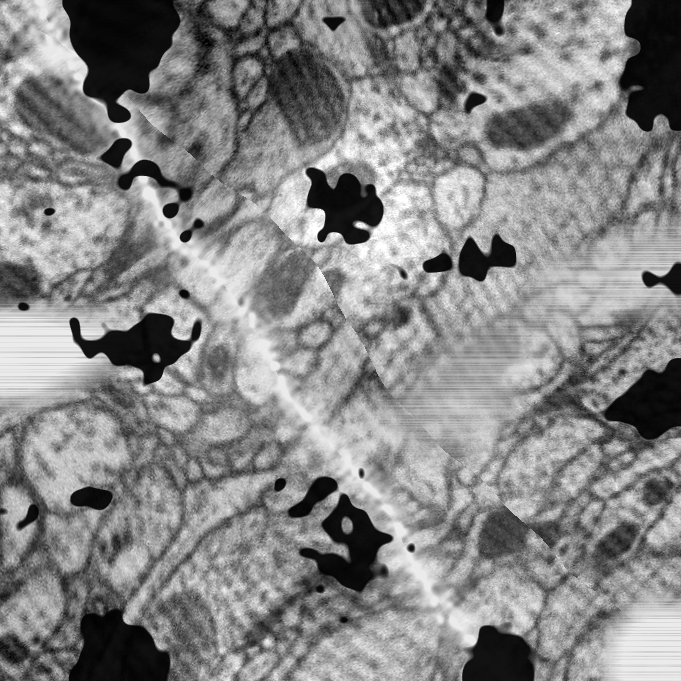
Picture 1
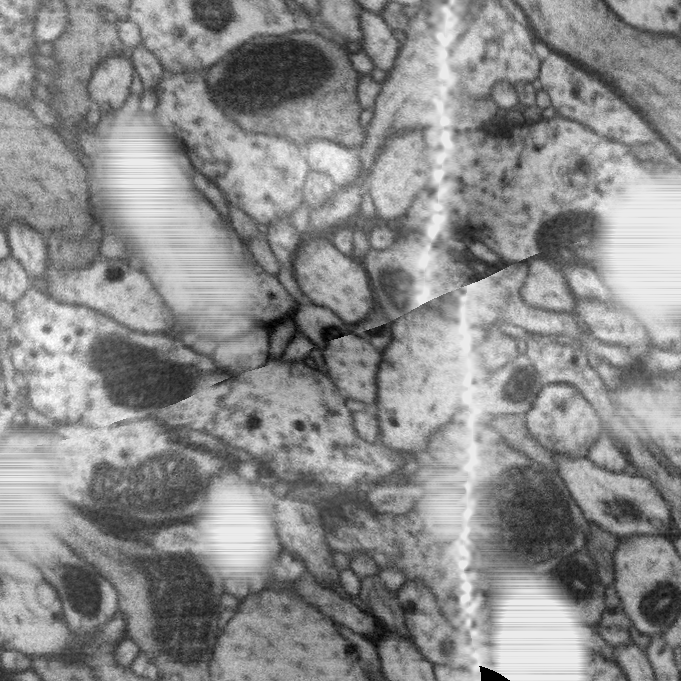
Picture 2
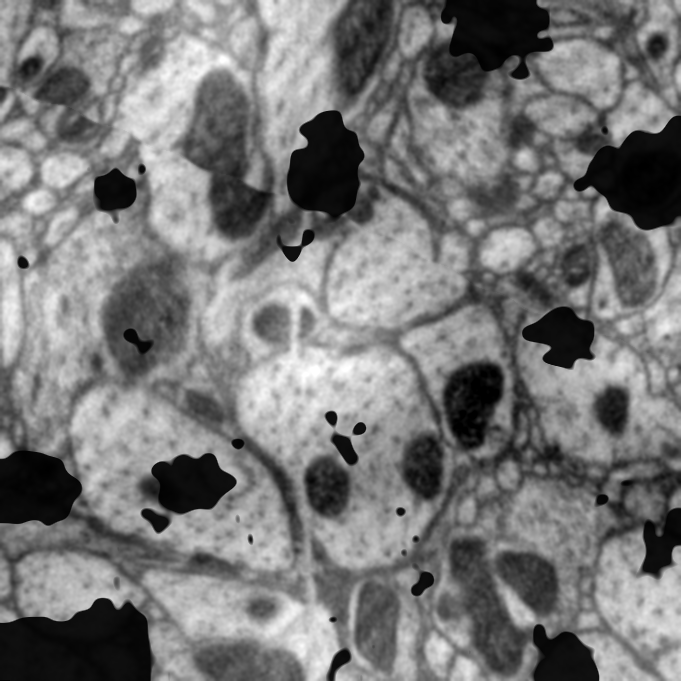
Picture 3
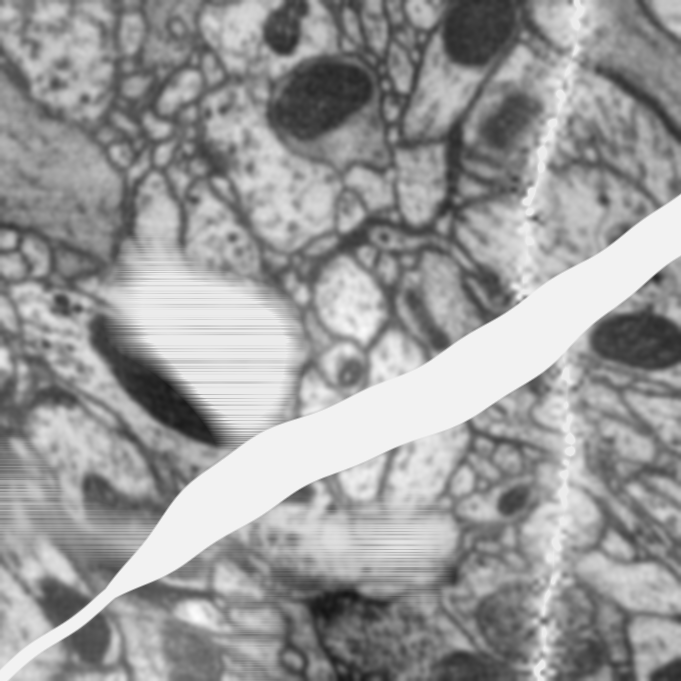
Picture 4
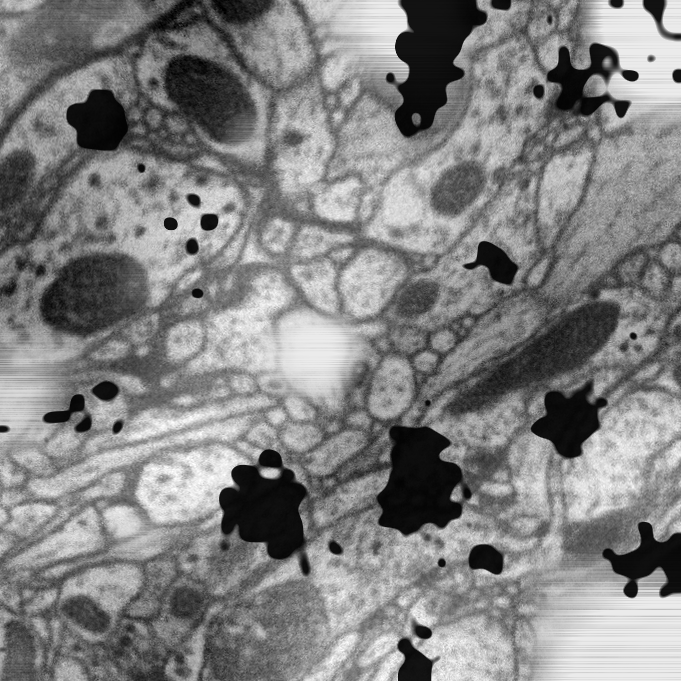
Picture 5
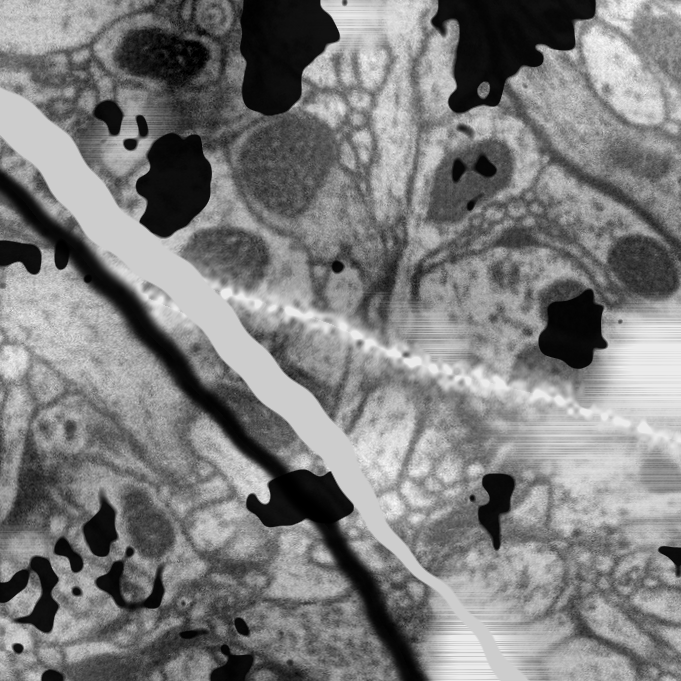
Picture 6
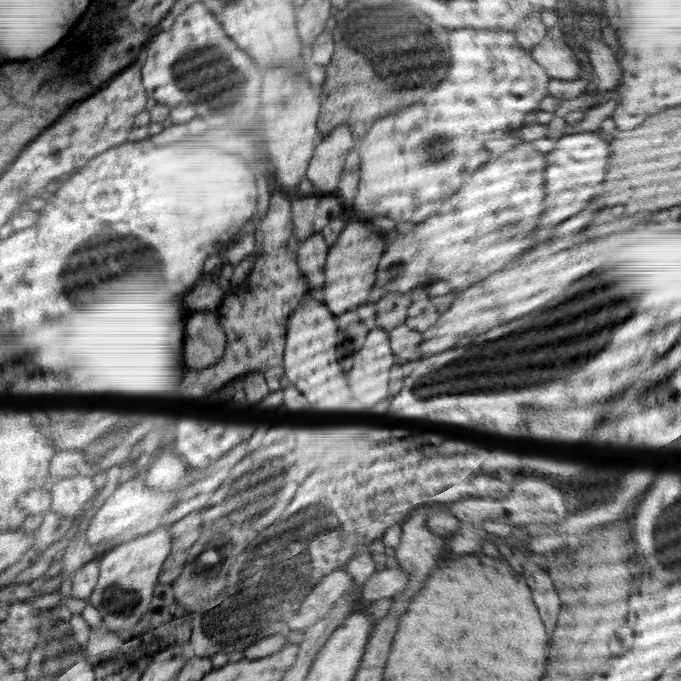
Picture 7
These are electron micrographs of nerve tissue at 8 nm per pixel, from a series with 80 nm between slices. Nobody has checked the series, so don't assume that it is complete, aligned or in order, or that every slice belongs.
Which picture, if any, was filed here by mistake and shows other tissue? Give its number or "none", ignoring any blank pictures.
3

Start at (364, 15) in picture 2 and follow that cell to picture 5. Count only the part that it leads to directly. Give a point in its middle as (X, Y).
(337, 70)

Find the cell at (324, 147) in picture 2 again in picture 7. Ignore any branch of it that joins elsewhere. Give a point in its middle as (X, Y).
(326, 169)

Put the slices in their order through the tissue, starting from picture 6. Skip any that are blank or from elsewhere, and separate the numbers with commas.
6, 1, 5, 7, 4, 2

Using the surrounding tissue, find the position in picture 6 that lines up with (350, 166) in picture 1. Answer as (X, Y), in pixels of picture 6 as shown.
(227, 239)

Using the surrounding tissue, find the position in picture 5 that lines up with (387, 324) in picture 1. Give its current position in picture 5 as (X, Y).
(484, 321)

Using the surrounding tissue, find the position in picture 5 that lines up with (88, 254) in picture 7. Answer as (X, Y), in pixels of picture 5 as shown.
(72, 278)

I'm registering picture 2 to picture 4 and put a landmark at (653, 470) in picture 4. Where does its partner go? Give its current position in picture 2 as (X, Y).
(653, 377)

